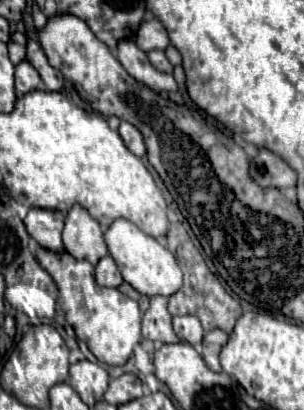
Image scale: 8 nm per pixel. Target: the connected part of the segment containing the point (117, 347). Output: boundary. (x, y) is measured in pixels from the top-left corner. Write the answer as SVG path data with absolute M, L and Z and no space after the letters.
M44 248L38 250L40 266L54 278L62 308L66 312L68 324L72 324L78 340L86 342L90 352L98 362L108 366L122 366L130 358L134 346L140 342L140 308L138 302L124 296L116 288L102 288L94 280L94 266L90 262L80 262L70 254L54 254Z

